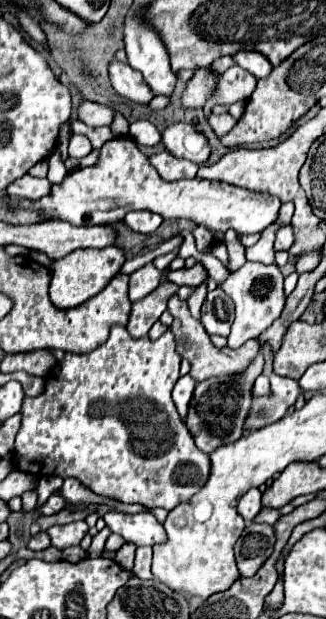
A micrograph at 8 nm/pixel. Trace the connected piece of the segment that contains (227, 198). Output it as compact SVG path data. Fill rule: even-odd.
M113 139L107 141L101 147L101 157L99 163L87 169L75 169L71 171L61 185L53 185L51 193L39 201L19 201L17 205L29 207L29 209L41 209L45 213L53 213L55 219L69 221L71 225L105 225L105 223L115 223L123 221L123 217L129 211L151 211L161 215L163 219L189 219L197 225L205 225L209 231L221 231L225 233L227 229L235 229L237 233L261 233L269 225L275 223L281 201L275 199L273 195L267 193L257 193L257 191L247 191L229 183L219 183L219 181L201 181L201 179L187 179L187 181L173 181L167 183L163 181L157 171L149 165L149 159L137 149L133 139Z

